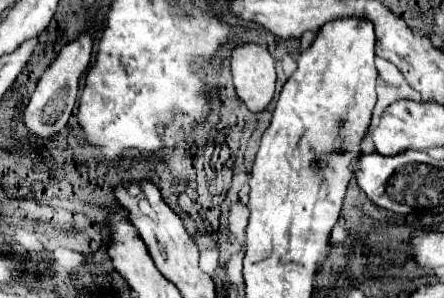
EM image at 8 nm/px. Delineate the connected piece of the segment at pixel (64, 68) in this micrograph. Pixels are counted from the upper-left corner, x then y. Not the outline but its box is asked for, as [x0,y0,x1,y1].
[23,35,93,139]

